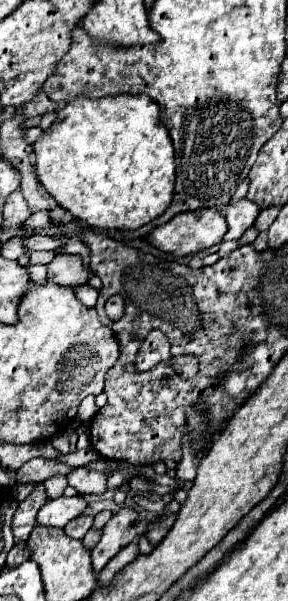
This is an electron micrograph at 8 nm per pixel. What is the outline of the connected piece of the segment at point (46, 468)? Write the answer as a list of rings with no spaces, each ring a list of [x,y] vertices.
[[[32,458],[16,470],[16,482],[20,482],[20,484],[44,482],[46,478],[50,478],[54,474],[66,474],[68,470],[70,470],[70,466],[66,466],[66,464],[46,460],[46,458]]]

